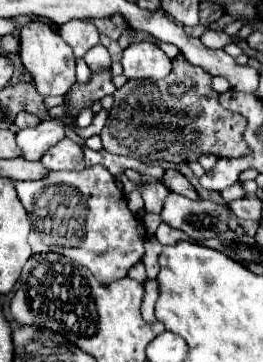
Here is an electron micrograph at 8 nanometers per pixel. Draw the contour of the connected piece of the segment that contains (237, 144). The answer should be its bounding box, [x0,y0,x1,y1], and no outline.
[101,53,247,163]

